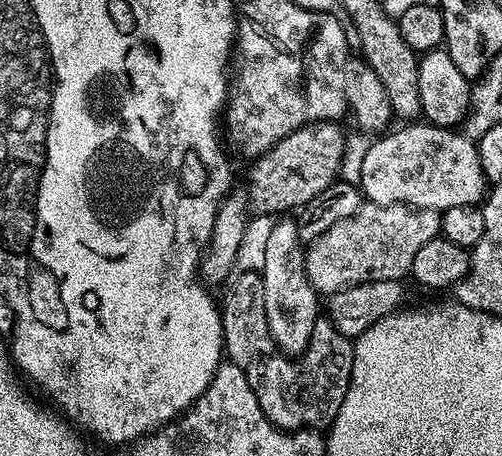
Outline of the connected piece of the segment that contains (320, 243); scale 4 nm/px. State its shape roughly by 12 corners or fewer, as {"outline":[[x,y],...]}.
{"outline":[[366,201],[312,239],[318,295],[401,280],[436,210]]}

